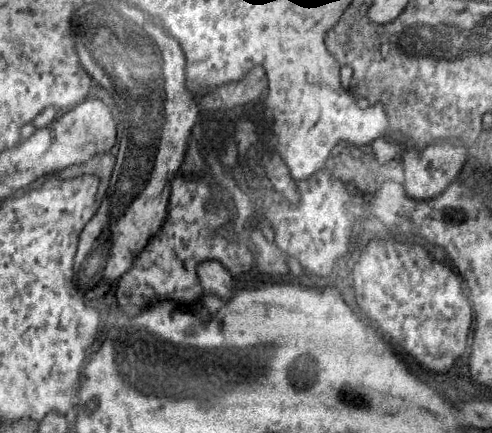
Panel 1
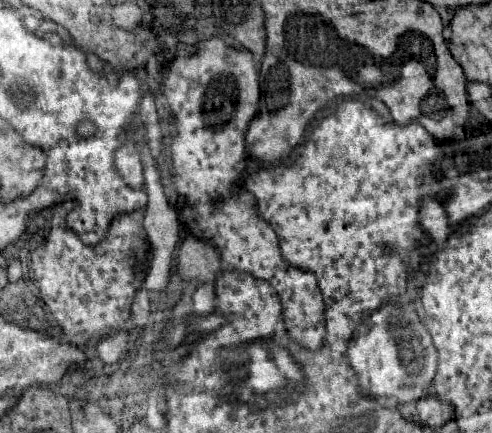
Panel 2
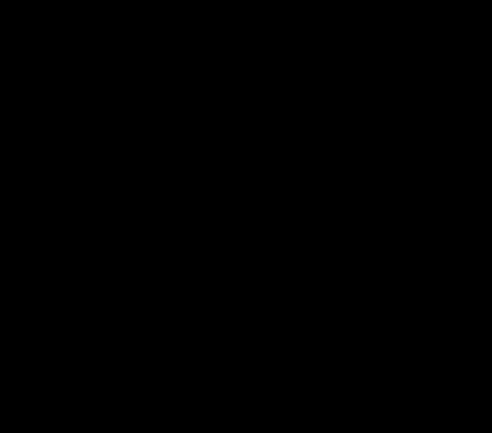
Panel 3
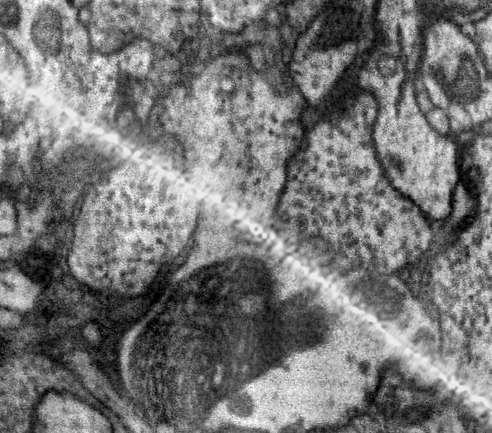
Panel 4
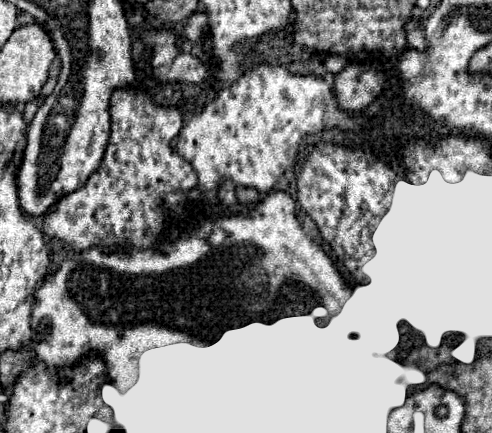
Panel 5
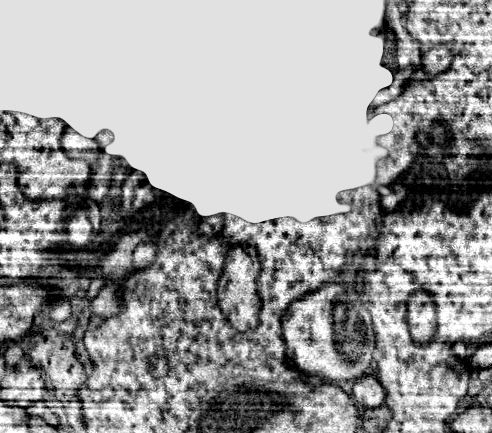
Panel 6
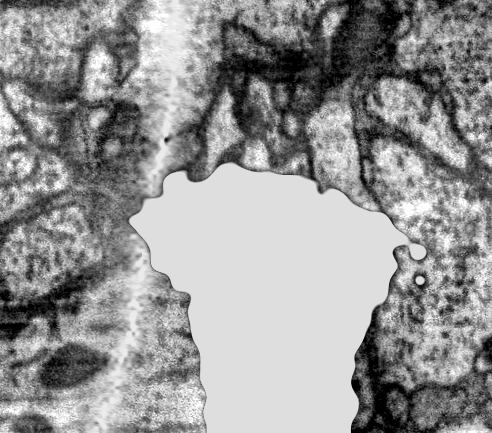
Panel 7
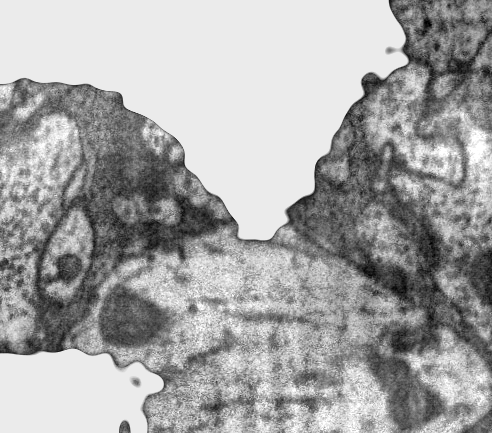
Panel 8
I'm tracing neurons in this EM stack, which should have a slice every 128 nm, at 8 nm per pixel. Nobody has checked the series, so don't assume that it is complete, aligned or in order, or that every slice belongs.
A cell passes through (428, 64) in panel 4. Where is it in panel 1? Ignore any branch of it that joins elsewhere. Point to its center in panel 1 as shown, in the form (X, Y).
(85, 130)

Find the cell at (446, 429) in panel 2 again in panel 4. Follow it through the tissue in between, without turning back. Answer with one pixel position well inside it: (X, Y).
(486, 431)

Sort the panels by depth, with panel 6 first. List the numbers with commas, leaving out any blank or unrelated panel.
6, 2, 4, 5, 1, 7, 8

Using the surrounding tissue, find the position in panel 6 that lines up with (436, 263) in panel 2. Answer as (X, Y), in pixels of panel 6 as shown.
(377, 237)

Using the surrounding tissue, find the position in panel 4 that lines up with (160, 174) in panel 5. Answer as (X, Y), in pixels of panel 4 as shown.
(317, 183)

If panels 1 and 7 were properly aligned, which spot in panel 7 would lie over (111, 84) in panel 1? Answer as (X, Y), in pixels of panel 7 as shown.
(376, 58)

